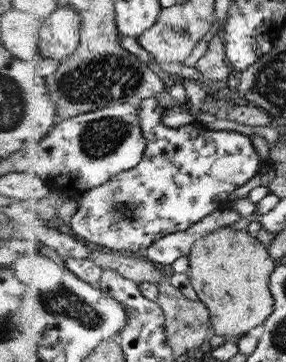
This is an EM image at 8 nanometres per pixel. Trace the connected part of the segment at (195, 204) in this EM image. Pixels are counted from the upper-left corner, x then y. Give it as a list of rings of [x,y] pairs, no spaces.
[[[153,97],[141,101],[142,107],[142,127],[144,131],[144,137],[148,140],[148,148],[143,158],[143,161],[133,170],[124,171],[121,174],[117,174],[114,178],[111,178],[109,182],[104,183],[102,186],[90,189],[83,197],[79,199],[79,211],[70,220],[64,223],[65,227],[70,230],[74,235],[77,235],[84,241],[91,243],[93,246],[99,248],[105,248],[111,251],[141,251],[141,249],[150,249],[154,243],[157,243],[159,239],[163,239],[172,233],[179,233],[180,231],[187,231],[191,229],[196,223],[203,221],[205,217],[211,215],[214,211],[222,210],[227,207],[229,199],[231,199],[231,193],[235,193],[239,187],[247,185],[253,177],[259,175],[259,171],[263,169],[265,163],[261,160],[261,157],[257,154],[257,149],[253,144],[253,138],[249,135],[243,135],[243,133],[237,133],[237,131],[210,131],[202,127],[199,123],[185,125],[185,127],[167,127],[164,122],[166,116],[166,109],[161,106],[159,99]]]

